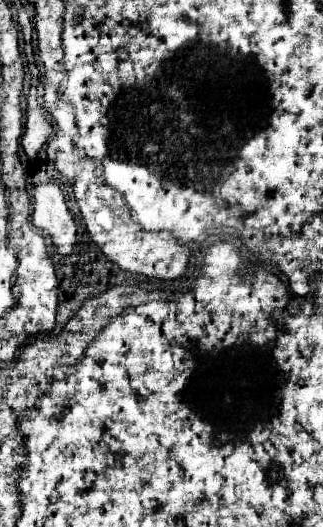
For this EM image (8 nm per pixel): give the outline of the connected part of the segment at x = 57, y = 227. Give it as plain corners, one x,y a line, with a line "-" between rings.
45,183
33,187
33,225
51,237
51,245
63,257
69,257
75,249
77,225
65,205
61,189

